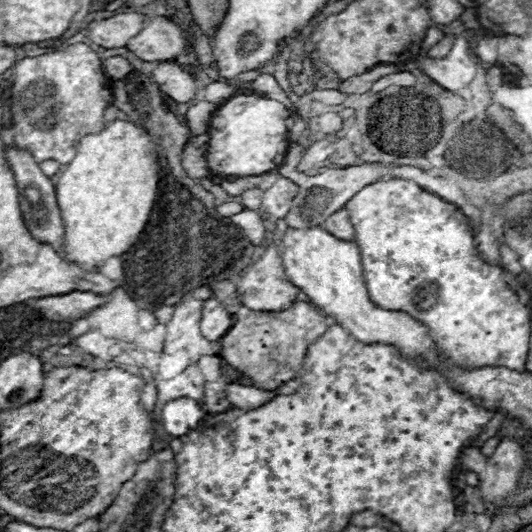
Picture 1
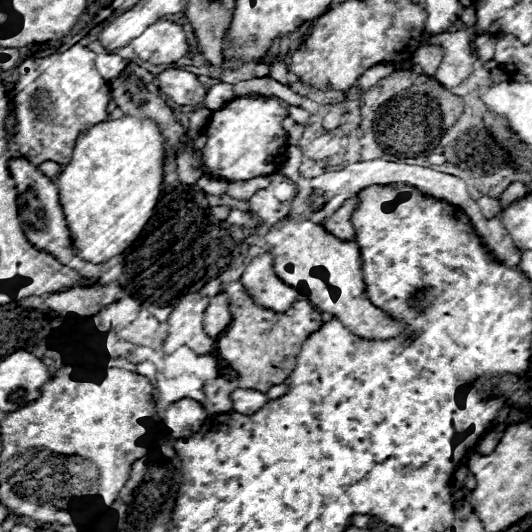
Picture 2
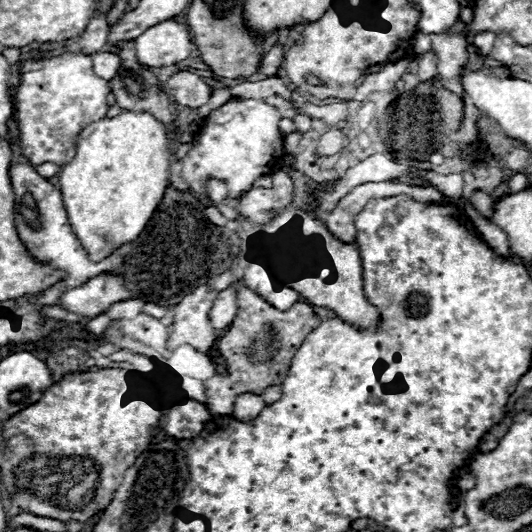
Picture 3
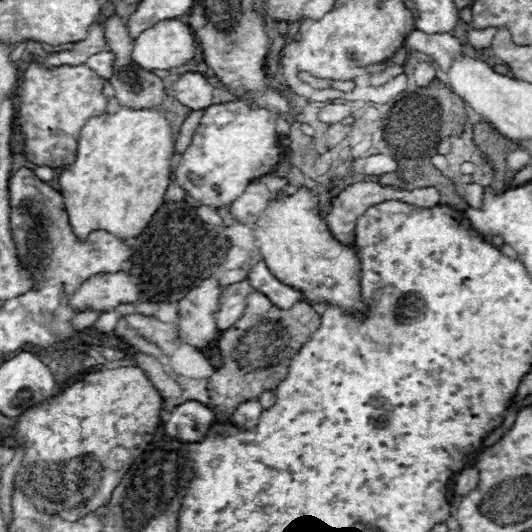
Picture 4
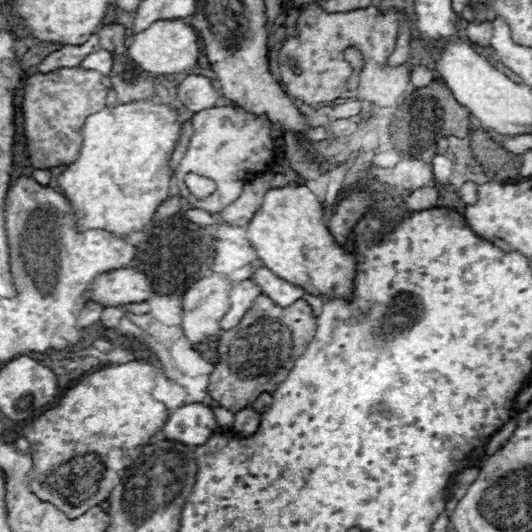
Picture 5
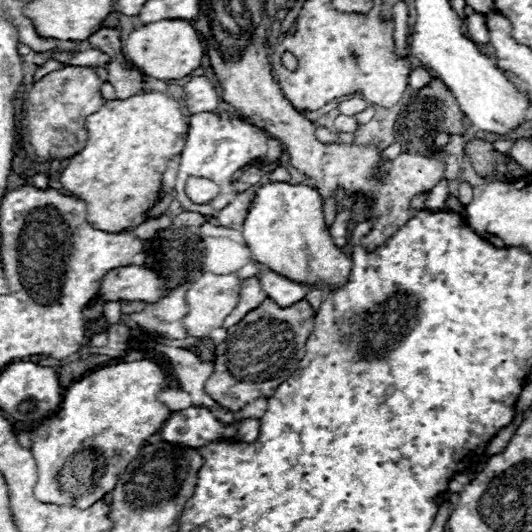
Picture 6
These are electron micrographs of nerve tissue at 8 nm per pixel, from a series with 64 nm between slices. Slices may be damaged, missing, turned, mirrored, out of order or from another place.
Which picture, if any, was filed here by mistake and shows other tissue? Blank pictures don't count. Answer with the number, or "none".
none

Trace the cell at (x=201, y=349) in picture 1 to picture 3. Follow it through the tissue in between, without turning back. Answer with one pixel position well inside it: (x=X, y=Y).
(x=192, y=326)

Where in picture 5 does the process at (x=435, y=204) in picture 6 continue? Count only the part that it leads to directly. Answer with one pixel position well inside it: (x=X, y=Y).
(x=443, y=167)

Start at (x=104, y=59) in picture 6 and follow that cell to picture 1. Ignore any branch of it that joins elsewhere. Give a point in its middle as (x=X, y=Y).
(x=117, y=68)

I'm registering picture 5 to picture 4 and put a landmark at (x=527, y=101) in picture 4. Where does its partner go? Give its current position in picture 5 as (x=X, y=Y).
(x=527, y=101)

